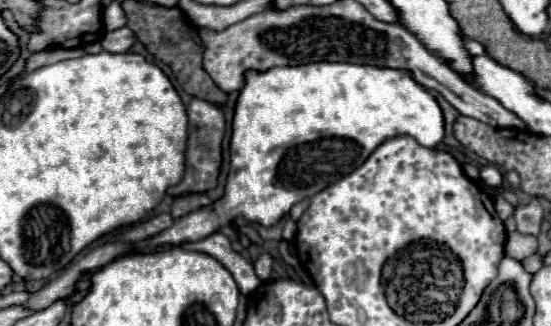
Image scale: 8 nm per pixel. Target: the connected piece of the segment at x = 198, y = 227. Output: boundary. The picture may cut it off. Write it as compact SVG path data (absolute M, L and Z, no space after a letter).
M311 62L303 66L279 66L265 74L247 72L247 84L243 86L231 136L231 170L227 178L225 196L209 208L199 208L183 218L177 218L171 230L133 242L131 254L135 252L161 252L177 248L185 242L197 242L229 224L233 218L243 216L263 226L273 226L289 208L303 198L311 198L323 188L339 182L343 176L359 168L369 154L385 140L393 136L411 136L425 148L435 148L445 138L443 110L435 96L415 82L409 70L377 68L349 62Z

